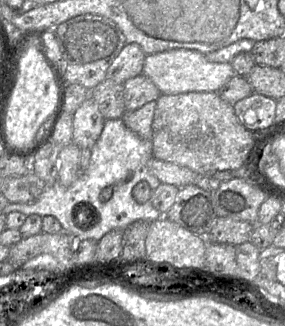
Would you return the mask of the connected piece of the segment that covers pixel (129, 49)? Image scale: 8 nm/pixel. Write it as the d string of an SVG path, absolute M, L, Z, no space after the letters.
M126 43L109 66L106 78L119 84L142 74L146 54L136 43Z

